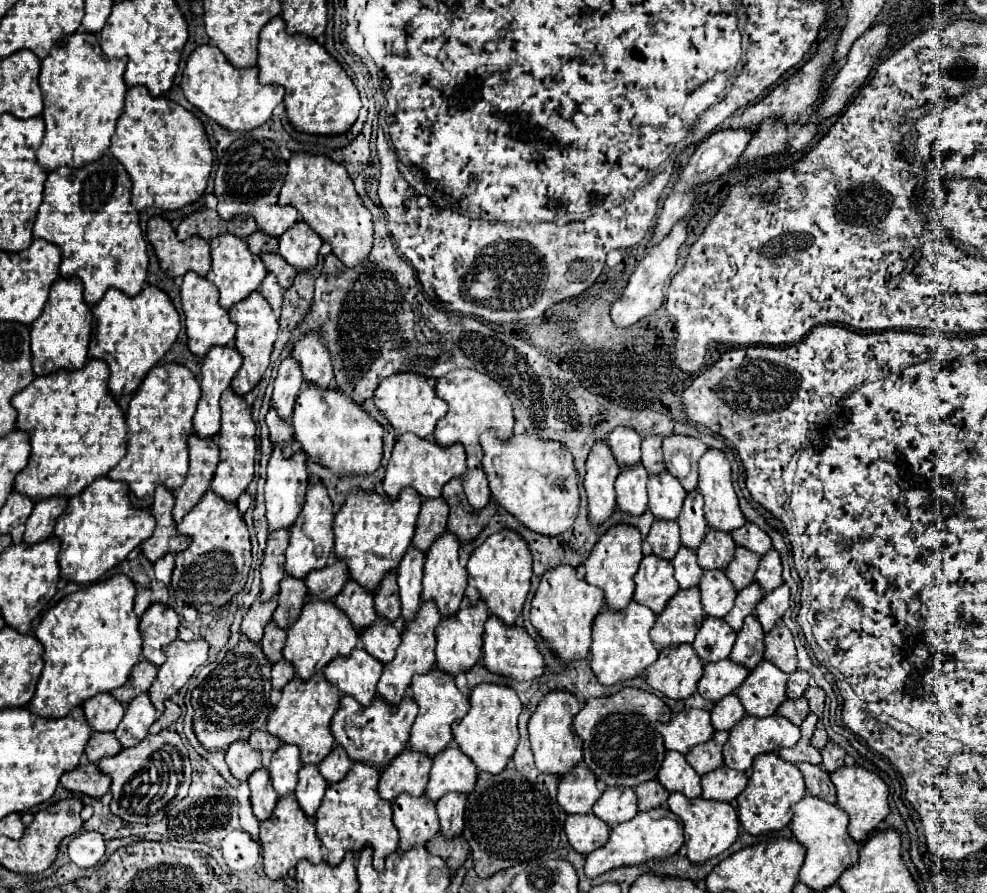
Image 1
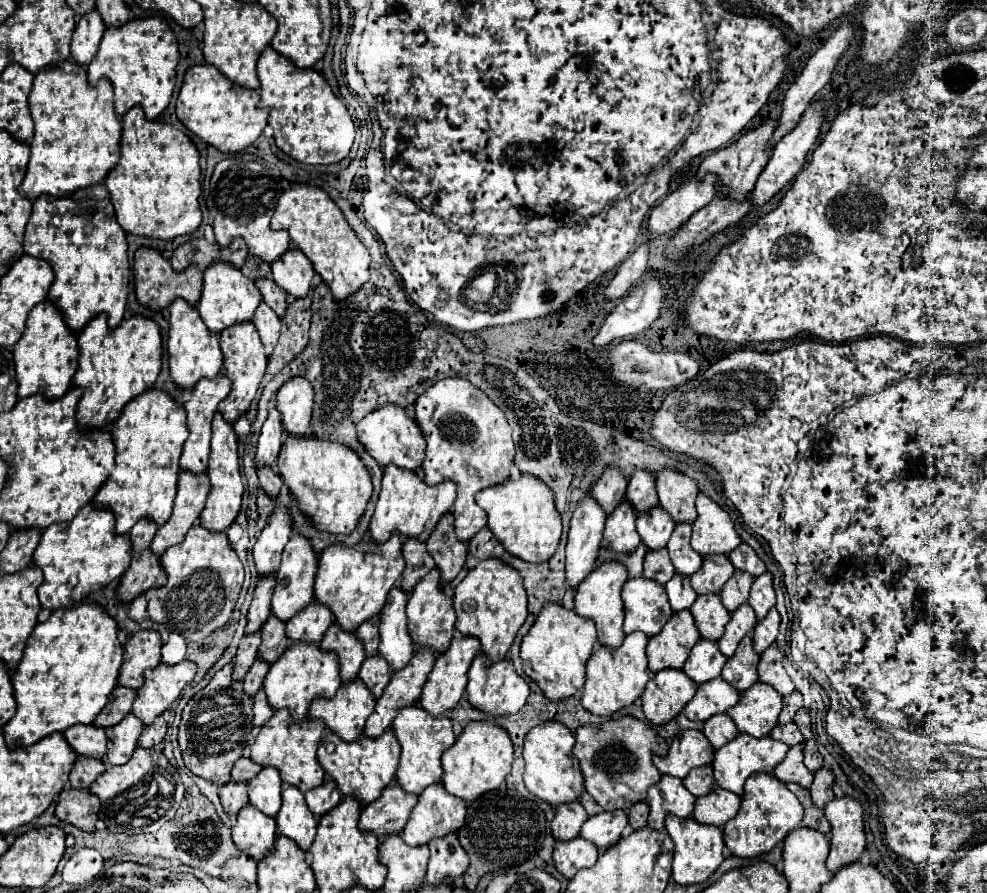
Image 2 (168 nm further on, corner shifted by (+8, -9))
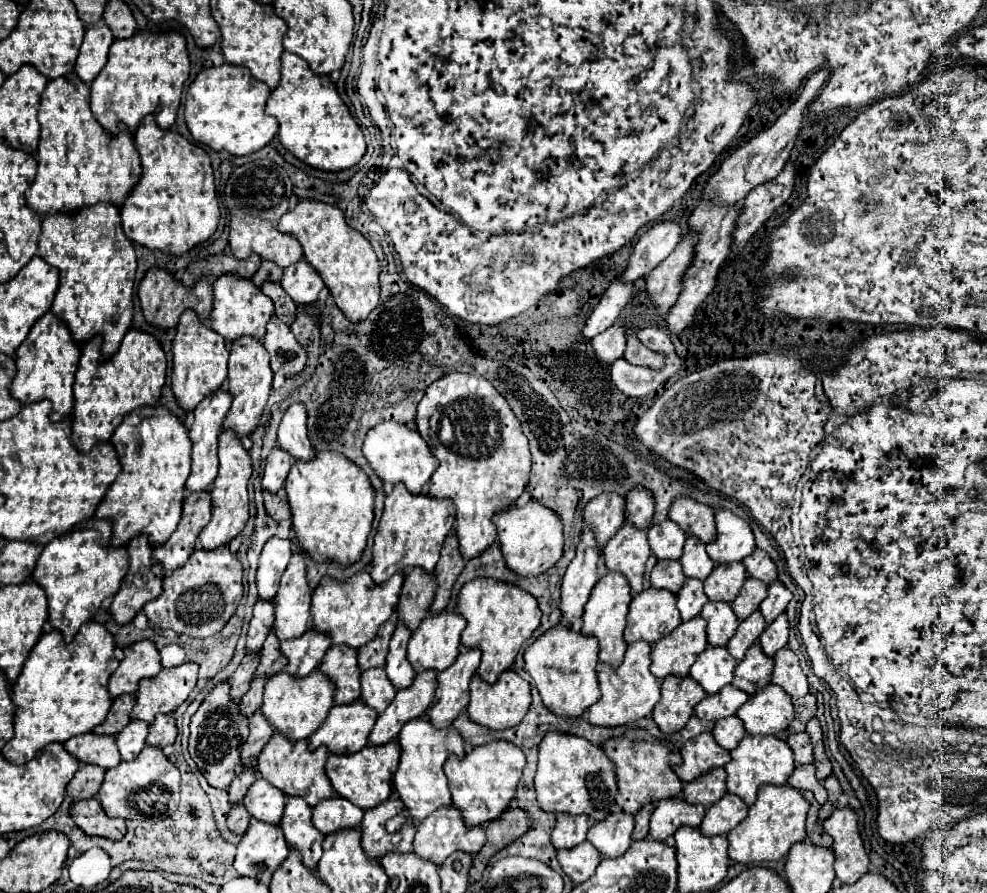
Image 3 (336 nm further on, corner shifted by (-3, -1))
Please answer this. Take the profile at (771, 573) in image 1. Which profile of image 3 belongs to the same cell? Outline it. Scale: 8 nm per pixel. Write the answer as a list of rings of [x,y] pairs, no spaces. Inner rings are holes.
[[[777,579],[777,581],[773,581],[771,585],[769,585],[769,593],[767,593],[767,597],[763,599],[763,603],[761,603],[761,607],[759,607],[759,611],[763,613],[763,617],[765,617],[765,621],[767,623],[771,623],[779,613],[783,613],[785,611],[785,607],[787,607],[787,603],[791,601],[791,591]]]

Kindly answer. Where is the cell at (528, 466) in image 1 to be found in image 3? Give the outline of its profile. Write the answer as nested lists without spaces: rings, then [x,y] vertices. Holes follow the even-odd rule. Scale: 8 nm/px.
[[[529,499],[523,507],[517,503],[493,515],[493,523],[499,533],[499,543],[507,565],[517,575],[539,575],[553,567],[563,555],[563,521],[557,511],[543,505],[537,499]]]

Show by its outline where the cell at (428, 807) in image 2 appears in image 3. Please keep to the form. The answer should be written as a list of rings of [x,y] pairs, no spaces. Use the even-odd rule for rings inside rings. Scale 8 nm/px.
[[[443,805],[439,809],[435,809],[435,813],[431,813],[429,817],[425,817],[415,833],[415,851],[423,857],[429,859],[433,863],[443,863],[453,851],[467,851],[467,853],[477,853],[485,843],[485,829],[475,825],[475,827],[467,827],[461,809],[457,809],[455,805]]]

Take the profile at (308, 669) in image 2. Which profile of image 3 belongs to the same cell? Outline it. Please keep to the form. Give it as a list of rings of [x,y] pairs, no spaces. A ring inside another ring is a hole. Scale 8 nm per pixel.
[[[319,667],[313,669],[313,673],[309,673],[305,677],[295,677],[287,671],[281,671],[267,679],[261,711],[269,719],[269,723],[277,731],[281,731],[285,737],[289,737],[293,741],[307,739],[331,711],[333,701],[335,701],[335,691],[337,691],[335,681],[331,677],[327,677],[325,673],[321,673]]]

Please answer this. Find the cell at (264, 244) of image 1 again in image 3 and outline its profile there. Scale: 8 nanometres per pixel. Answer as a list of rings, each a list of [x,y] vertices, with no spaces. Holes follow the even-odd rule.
[[[261,261],[261,267],[253,275],[253,283],[255,285],[263,285],[265,281],[279,283],[281,275],[283,275],[283,269],[279,269],[279,265],[275,265],[273,261]]]

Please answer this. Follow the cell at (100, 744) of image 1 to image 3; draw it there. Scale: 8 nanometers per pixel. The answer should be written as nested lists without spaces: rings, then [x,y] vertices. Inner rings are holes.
[[[81,763],[79,771],[71,779],[71,783],[67,785],[67,795],[73,801],[95,797],[99,791],[99,785],[103,781],[103,775],[105,775],[103,767],[93,765],[93,763]]]

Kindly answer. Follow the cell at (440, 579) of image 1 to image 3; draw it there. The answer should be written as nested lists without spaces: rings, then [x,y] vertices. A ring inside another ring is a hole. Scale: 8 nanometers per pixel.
[[[429,611],[427,617],[419,623],[419,627],[413,631],[411,639],[409,639],[409,661],[415,667],[415,671],[423,671],[423,669],[447,669],[459,655],[459,645],[461,645],[461,633],[465,629],[465,619],[461,617],[461,613],[457,611],[441,611],[441,613],[433,613]]]

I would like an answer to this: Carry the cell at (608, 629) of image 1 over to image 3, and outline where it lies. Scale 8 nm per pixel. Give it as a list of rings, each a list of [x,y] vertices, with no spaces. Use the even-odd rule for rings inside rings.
[[[635,641],[627,647],[625,659],[619,667],[601,665],[601,671],[597,673],[599,687],[601,687],[601,699],[589,707],[589,721],[595,725],[627,725],[637,721],[639,717],[651,715],[653,707],[659,701],[659,683],[649,671],[651,665],[651,643],[647,641]]]

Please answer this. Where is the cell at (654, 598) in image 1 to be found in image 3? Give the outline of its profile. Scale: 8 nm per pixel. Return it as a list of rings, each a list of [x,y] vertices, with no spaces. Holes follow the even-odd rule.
[[[643,589],[643,593],[633,595],[627,615],[625,641],[647,641],[655,643],[657,639],[669,635],[681,623],[677,609],[675,593],[667,589]]]

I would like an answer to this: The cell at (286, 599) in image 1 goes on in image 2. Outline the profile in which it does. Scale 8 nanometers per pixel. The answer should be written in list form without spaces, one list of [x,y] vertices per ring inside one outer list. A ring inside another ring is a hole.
[[[274,615],[268,617],[268,621],[262,625],[260,635],[262,635],[262,643],[258,647],[258,659],[266,661],[266,663],[274,663],[288,647],[288,637],[284,633],[284,623],[280,619],[276,619]]]

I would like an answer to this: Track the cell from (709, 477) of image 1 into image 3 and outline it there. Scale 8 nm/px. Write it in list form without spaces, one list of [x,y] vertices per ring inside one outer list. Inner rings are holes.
[[[713,507],[715,511],[715,523],[717,523],[717,535],[715,541],[707,543],[707,553],[719,563],[731,563],[741,561],[755,549],[755,537],[749,527],[739,515],[735,515],[729,509]]]

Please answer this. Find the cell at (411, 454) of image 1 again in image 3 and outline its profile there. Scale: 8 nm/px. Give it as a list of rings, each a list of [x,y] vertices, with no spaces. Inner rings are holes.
[[[397,483],[393,487],[393,491],[387,495],[385,499],[385,509],[383,509],[383,517],[379,521],[377,527],[377,535],[375,535],[375,543],[373,543],[373,559],[371,559],[371,577],[375,583],[383,583],[387,581],[395,571],[403,571],[409,573],[411,567],[419,565],[425,571],[433,571],[437,561],[439,561],[439,551],[443,545],[443,539],[451,533],[453,523],[455,523],[455,501],[449,499],[439,499],[439,497],[431,497],[429,493],[411,493],[405,489],[403,483]]]

